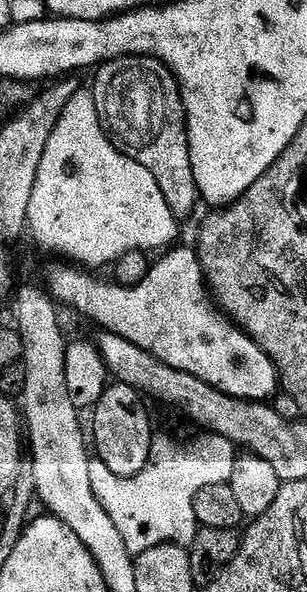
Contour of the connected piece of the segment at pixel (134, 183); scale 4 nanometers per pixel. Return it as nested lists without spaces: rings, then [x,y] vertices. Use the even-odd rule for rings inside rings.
[[[73,93],[68,99],[70,108],[65,108],[50,140],[46,144],[46,152],[42,152],[42,164],[38,164],[38,176],[34,180],[34,190],[28,201],[28,217],[26,226],[31,235],[48,236],[54,230],[62,230],[67,237],[94,237],[94,240],[86,242],[94,246],[94,252],[98,254],[100,246],[100,258],[105,258],[109,264],[115,264],[123,254],[131,250],[160,250],[173,245],[172,237],[176,234],[177,223],[168,206],[164,202],[164,196],[158,188],[152,174],[146,172],[137,162],[131,162],[125,154],[120,153],[111,142],[108,141],[104,129],[96,115],[96,105],[91,93]],[[38,218],[65,218],[58,220],[64,224],[54,224],[56,220],[44,220],[38,222]]]

